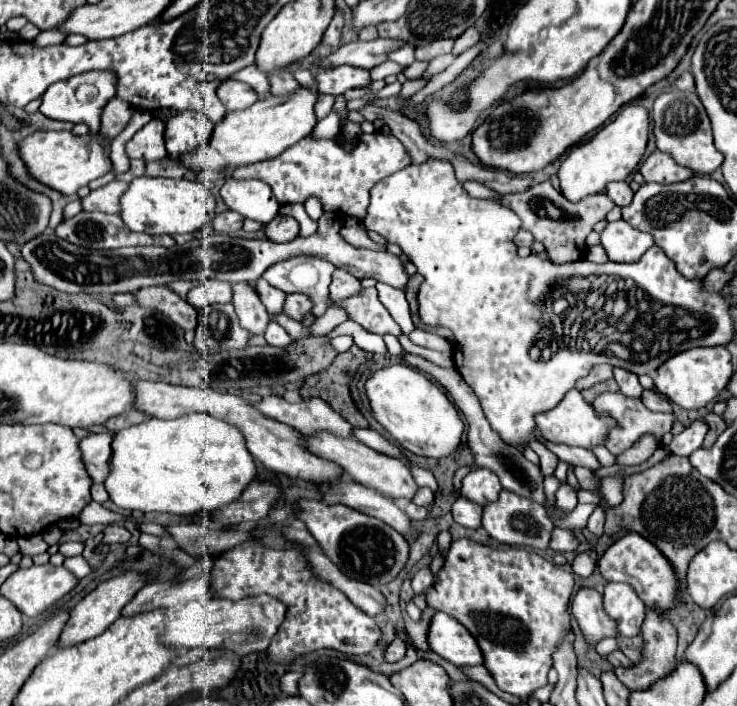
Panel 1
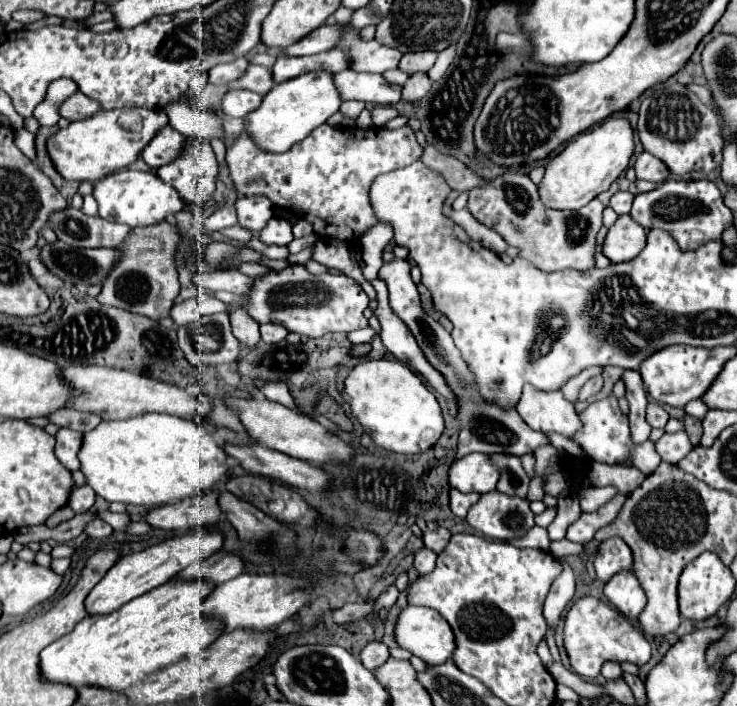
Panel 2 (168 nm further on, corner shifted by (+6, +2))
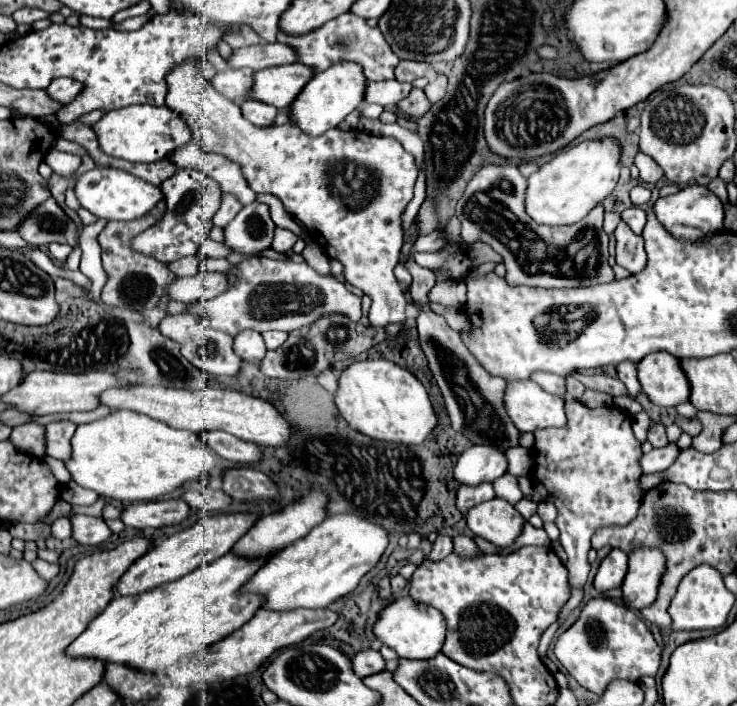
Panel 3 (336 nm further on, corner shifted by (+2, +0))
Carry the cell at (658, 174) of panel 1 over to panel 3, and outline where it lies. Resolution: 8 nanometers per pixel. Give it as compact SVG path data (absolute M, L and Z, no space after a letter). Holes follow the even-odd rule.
M638 153L638 155L634 157L634 165L638 167L640 179L642 179L644 183L658 183L658 181L664 177L664 171L660 169L660 165L658 165L652 157L648 157L648 155L644 155L644 153Z

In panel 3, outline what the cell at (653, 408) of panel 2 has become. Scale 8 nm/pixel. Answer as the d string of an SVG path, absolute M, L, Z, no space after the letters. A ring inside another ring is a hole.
M652 423L648 429L648 441L652 443L652 447L664 447L668 443L666 427L662 423Z

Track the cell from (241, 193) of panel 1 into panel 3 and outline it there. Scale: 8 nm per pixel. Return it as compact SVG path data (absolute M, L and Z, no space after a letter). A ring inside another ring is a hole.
M254 201L242 207L242 211L226 225L224 243L238 253L256 255L270 249L274 227L276 225L270 219L268 205Z

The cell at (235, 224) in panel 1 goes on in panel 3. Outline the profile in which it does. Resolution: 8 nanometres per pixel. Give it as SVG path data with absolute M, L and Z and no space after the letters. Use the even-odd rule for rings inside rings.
M222 193L222 205L220 205L218 213L214 215L214 225L216 227L226 227L236 217L236 213L240 209L242 209L242 205L240 205L240 201L234 195Z

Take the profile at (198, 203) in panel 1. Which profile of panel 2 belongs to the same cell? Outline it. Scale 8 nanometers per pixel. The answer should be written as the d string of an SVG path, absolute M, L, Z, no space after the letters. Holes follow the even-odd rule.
M120 169L104 177L102 181L92 183L92 195L98 203L98 213L102 219L124 223L130 227L144 227L160 223L162 219L172 219L178 211L182 211L184 203L172 185L162 183L162 179L154 173Z

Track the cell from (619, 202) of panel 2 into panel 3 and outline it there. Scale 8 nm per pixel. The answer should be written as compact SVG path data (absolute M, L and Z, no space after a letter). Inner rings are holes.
M628 207L622 211L622 219L630 225L634 233L642 233L642 227L646 225L646 213L640 207Z

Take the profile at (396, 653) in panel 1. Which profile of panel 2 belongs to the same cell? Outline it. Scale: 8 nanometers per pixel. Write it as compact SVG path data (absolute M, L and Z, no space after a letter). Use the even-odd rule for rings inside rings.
M372 641L372 643L368 643L368 645L362 649L362 653L360 653L360 663L362 663L366 669L374 671L376 667L384 665L384 663L388 661L388 657L390 657L388 647L386 647L382 641Z

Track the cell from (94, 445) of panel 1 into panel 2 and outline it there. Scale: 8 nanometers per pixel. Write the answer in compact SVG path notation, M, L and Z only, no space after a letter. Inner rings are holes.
M62 427L58 429L56 437L56 445L54 445L54 453L58 457L58 461L68 469L68 471L76 471L80 469L80 461L78 461L78 451L82 445L82 433Z

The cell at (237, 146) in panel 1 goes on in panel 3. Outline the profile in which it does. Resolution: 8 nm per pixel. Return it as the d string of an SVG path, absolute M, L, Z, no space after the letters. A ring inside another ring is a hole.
M336 63L328 67L326 71L316 73L304 89L298 93L298 97L288 105L288 117L292 123L296 123L306 135L318 137L324 131L336 127L350 111L358 109L364 95L364 83L366 77L362 69L356 63Z

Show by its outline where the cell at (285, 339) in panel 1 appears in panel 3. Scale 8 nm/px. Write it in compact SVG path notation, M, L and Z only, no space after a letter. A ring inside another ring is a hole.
M266 331L266 333L262 333L262 337L264 337L264 343L266 343L268 349L278 349L286 341L288 333L284 333L284 331Z

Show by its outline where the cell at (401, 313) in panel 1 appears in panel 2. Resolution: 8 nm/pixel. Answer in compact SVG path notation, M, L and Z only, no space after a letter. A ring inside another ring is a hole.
M376 223L364 237L356 241L356 259L362 267L362 273L368 281L378 277L382 267L382 251L394 239L394 231L386 223Z

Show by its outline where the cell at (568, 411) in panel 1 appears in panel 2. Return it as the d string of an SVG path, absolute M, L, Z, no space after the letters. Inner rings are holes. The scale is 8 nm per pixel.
M524 385L516 409L534 431L556 431L564 437L572 437L582 427L574 405L566 401L560 391L544 393L532 385Z

